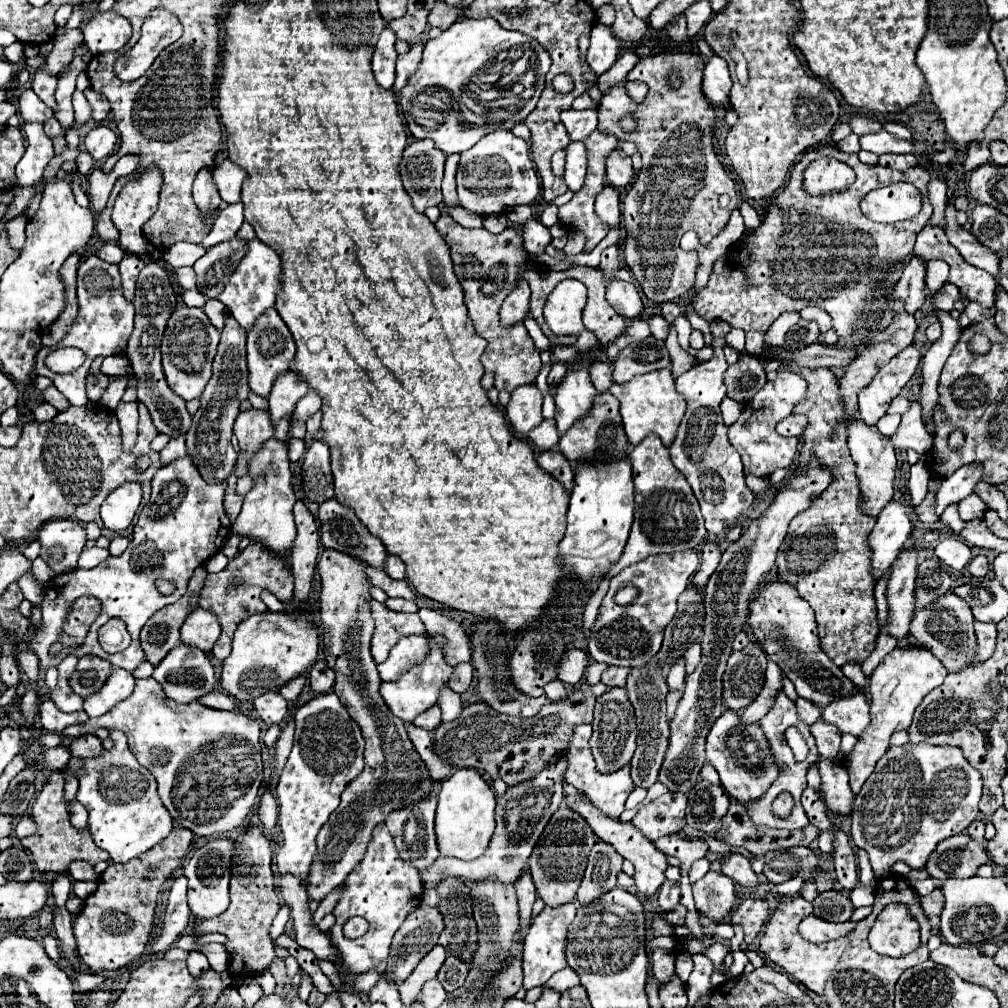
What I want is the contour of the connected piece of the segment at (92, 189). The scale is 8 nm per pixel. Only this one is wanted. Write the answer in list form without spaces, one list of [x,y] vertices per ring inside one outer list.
[[[94,170],[90,174],[90,178],[88,178],[88,196],[90,196],[92,210],[96,214],[100,214],[106,208],[108,196],[110,196],[112,186],[114,186],[114,180],[116,180],[116,176],[112,172],[104,174],[102,170]]]

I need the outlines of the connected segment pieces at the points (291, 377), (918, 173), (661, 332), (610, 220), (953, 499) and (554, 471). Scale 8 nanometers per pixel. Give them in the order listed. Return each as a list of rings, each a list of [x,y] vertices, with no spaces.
[[[290,370],[290,372],[284,372],[282,376],[278,376],[278,380],[274,380],[274,388],[270,390],[270,396],[268,396],[272,422],[278,424],[278,420],[282,416],[292,416],[296,402],[306,392],[308,392],[308,384],[306,384],[306,380],[302,380],[302,376],[298,376],[298,372]]]
[[[910,168],[910,170],[906,170],[904,172],[906,174],[906,182],[910,182],[910,184],[916,184],[916,188],[920,188],[920,192],[924,194],[924,198],[926,198],[926,194],[928,194],[928,182],[930,182],[930,176],[924,172],[924,170],[920,170],[920,168]]]
[[[652,316],[648,320],[648,324],[650,324],[650,330],[652,330],[652,336],[656,336],[660,340],[666,340],[666,336],[670,332],[670,322],[666,322],[662,316]]]
[[[606,186],[596,196],[596,214],[600,216],[600,220],[604,220],[610,226],[618,224],[618,220],[620,220],[620,194],[612,186]]]
[[[968,464],[968,466],[958,468],[950,478],[942,480],[936,492],[936,500],[934,500],[936,514],[940,516],[946,510],[946,506],[958,504],[966,496],[970,496],[974,486],[980,482],[980,476],[982,476],[982,466]]]
[[[550,450],[550,452],[540,452],[538,454],[538,466],[542,470],[546,470],[548,474],[552,474],[568,492],[572,490],[572,466],[570,462],[566,460],[566,456],[562,456],[562,452],[558,450]]]

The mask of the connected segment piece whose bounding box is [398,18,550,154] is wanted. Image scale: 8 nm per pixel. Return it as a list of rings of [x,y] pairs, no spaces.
[[[460,18],[448,30],[444,30],[438,38],[430,40],[424,48],[416,74],[408,80],[406,88],[398,92],[398,104],[404,112],[404,118],[406,118],[406,124],[412,136],[418,140],[424,140],[424,138],[434,140],[434,146],[446,154],[460,154],[472,148],[482,136],[490,134],[492,130],[512,128],[516,124],[514,114],[508,114],[510,118],[508,124],[498,122],[496,118],[486,118],[488,110],[480,102],[472,100],[466,90],[468,90],[468,80],[474,74],[478,74],[490,58],[518,44],[522,44],[524,48],[532,52],[530,66],[536,72],[536,84],[534,84],[534,104],[536,104],[544,88],[544,76],[550,70],[550,56],[530,36],[522,36],[520,32],[504,30],[492,18],[482,18],[482,20]]]

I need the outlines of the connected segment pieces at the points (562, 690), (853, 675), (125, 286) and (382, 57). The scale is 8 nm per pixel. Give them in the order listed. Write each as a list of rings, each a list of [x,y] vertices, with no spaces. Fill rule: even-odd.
[[[552,680],[550,684],[546,684],[544,692],[546,692],[546,698],[548,698],[550,702],[562,700],[562,698],[566,696],[566,686],[564,686],[560,680]]]
[[[846,664],[846,666],[842,666],[842,672],[844,672],[844,674],[848,676],[848,680],[852,680],[858,688],[860,688],[860,686],[864,686],[866,676],[862,674],[860,664]]]
[[[126,254],[122,258],[122,262],[118,264],[118,268],[120,268],[120,276],[122,276],[122,292],[126,294],[126,300],[132,300],[136,278],[138,278],[140,270],[144,268],[144,262],[142,262],[142,258],[138,258],[134,254]]]
[[[384,28],[378,42],[376,42],[376,48],[374,48],[374,54],[372,54],[372,70],[374,70],[374,76],[378,80],[378,84],[382,88],[392,88],[394,84],[394,78],[396,78],[396,72],[394,72],[394,64],[396,64],[396,50],[394,50],[394,32],[392,28]]]

